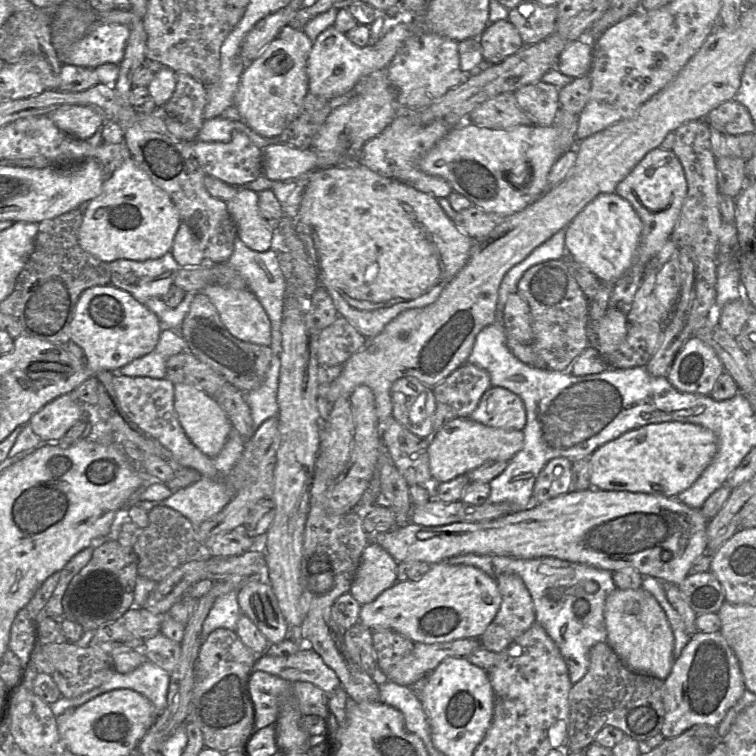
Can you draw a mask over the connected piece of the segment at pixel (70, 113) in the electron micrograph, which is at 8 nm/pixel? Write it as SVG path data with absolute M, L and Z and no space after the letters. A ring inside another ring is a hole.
M81 105L59 106L51 112L51 118L60 130L80 140L92 137L105 123L100 114Z

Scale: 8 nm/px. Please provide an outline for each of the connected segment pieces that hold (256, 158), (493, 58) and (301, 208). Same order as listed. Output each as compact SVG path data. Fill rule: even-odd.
M234 132L229 143L203 142L196 139L192 147L205 175L215 177L234 187L253 182L263 174L263 150L254 145L242 132Z
M508 20L489 23L479 42L484 66L500 63L524 46L518 30Z
M360 163L317 169L304 179L303 191L296 209L296 231L305 245L310 260L319 272L320 284L331 296L338 314L349 321L367 339L377 336L402 312L434 303L443 289L466 265L473 245L473 240L446 215L434 196L418 191L398 180L382 176Z

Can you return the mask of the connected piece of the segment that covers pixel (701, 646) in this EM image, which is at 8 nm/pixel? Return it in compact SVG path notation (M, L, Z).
M697 631L690 636L671 672L664 679L664 722L660 734L665 738L681 735L694 725L717 727L727 711L746 690L740 664L720 631Z

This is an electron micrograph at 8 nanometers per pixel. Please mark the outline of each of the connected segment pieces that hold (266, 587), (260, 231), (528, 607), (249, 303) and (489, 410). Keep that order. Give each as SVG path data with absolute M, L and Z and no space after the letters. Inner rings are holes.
M265 572L249 576L237 590L241 613L247 616L271 644L287 639L289 627L278 606L271 586L265 581Z
M238 189L237 194L227 202L227 210L237 229L237 238L247 247L257 252L267 251L276 244L276 234L265 225L259 213L259 198L257 192L249 189Z
M504 573L496 579L502 597L500 608L480 636L483 647L500 653L535 622L529 590L517 574Z
M211 285L202 293L215 305L222 323L234 337L258 345L271 345L270 319L249 289Z
M491 387L469 418L493 428L523 430L526 410L522 399L515 393L502 387Z

